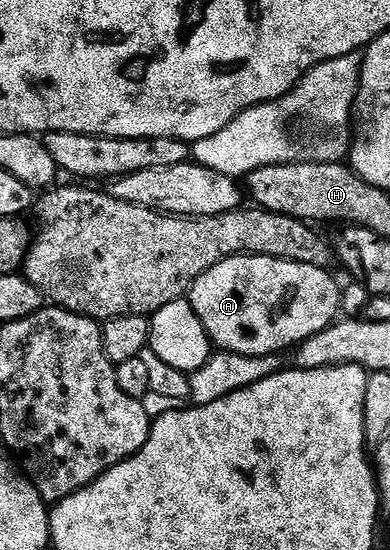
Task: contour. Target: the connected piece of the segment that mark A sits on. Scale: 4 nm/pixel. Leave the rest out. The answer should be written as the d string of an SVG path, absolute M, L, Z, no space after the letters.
M229 257L196 279L188 300L219 350L244 356L281 354L335 324L342 307L342 289L332 274L275 257Z

